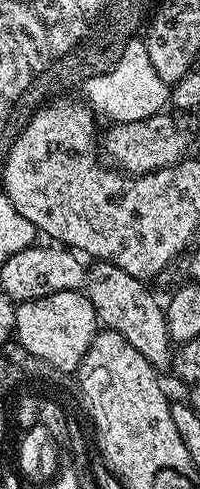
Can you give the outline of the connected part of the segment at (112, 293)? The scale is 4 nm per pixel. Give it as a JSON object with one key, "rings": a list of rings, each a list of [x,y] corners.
{"rings":[[[101,261],[93,266],[86,277],[84,294],[92,301],[99,324],[107,331],[120,333],[120,337],[124,337],[124,341],[128,341],[140,357],[147,359],[155,371],[169,372],[172,367],[172,344],[163,304],[154,300],[153,293],[146,288],[149,286],[143,280],[124,273],[124,269]]]}

